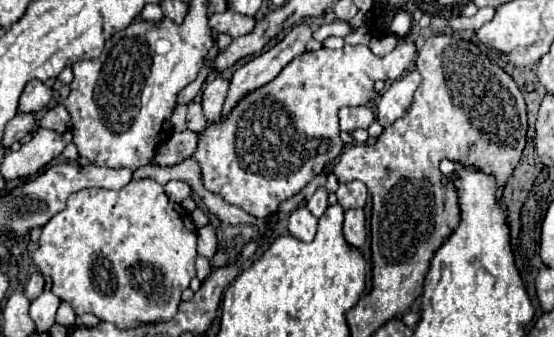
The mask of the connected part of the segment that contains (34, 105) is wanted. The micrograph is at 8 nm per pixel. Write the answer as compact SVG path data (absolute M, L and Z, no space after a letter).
M32 80L28 82L28 86L24 88L22 96L20 96L20 112L32 112L32 114L42 114L48 110L52 98L52 90L44 86L44 82L40 80Z

